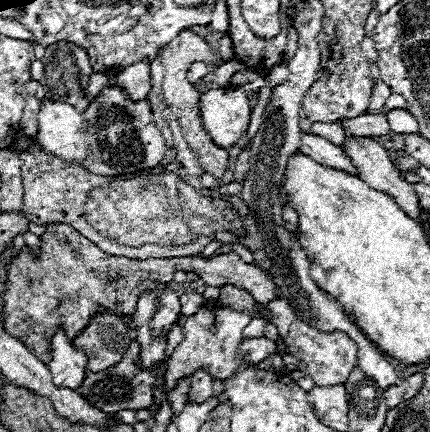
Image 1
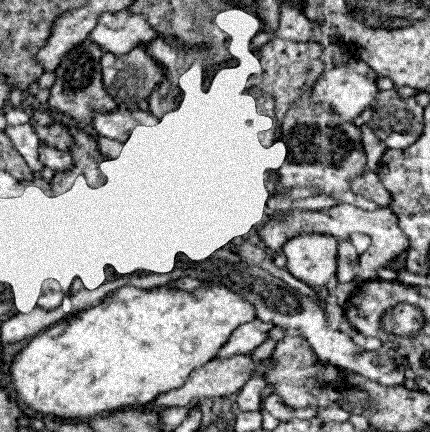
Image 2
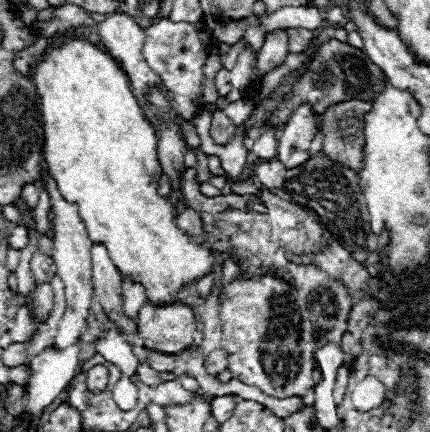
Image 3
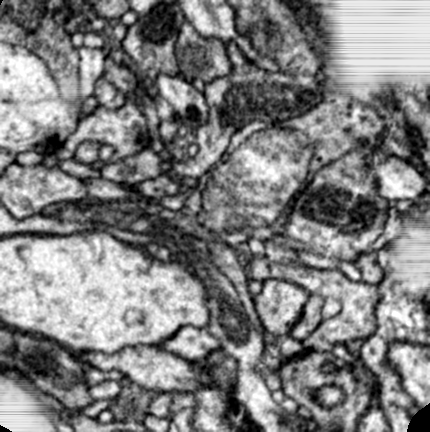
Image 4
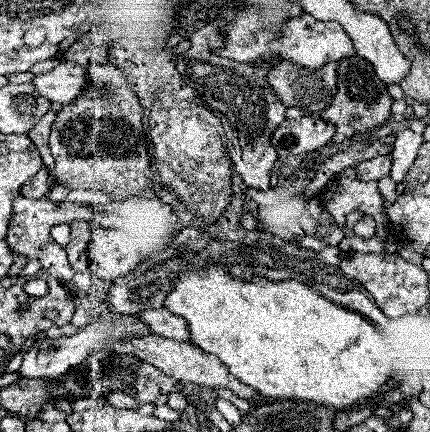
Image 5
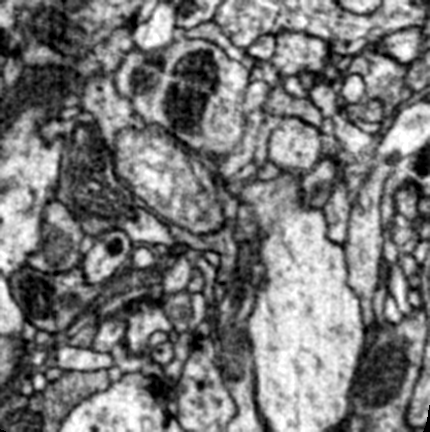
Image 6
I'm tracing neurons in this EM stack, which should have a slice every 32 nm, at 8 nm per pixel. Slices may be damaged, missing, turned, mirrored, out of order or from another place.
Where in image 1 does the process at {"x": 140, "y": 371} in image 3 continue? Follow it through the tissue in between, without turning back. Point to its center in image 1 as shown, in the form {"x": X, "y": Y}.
{"x": 180, "y": 54}

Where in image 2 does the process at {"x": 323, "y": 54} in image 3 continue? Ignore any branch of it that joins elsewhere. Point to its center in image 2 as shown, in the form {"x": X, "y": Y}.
{"x": 78, "y": 89}

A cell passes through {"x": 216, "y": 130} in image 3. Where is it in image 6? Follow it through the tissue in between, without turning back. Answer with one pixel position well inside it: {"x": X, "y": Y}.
{"x": 179, "y": 307}

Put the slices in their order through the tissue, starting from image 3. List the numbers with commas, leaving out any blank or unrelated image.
3, 6, 5, 4, 2, 1

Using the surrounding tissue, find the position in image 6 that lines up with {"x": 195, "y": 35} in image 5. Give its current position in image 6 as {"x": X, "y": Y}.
{"x": 50, "y": 120}

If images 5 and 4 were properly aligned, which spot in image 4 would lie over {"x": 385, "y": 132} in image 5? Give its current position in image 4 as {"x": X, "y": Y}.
{"x": 116, "y": 60}

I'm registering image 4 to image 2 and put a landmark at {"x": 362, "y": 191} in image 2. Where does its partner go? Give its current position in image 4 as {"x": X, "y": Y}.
{"x": 357, "y": 261}

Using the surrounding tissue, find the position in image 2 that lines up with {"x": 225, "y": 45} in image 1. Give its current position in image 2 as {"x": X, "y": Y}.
{"x": 380, "y": 274}

